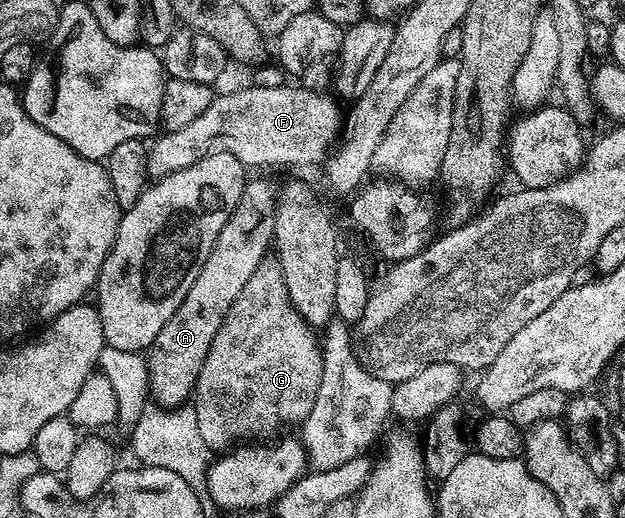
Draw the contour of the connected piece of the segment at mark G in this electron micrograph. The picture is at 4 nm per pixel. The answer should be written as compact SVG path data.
M278 258L264 259L229 309L195 382L193 406L197 413L197 429L201 429L201 438L207 448L223 453L236 441L246 440L243 439L246 435L259 435L297 419L306 420L313 409L313 401L317 401L323 372L323 349L315 335L316 330L303 320L301 313L297 313L293 301L289 301L289 289L285 289L285 277Z

